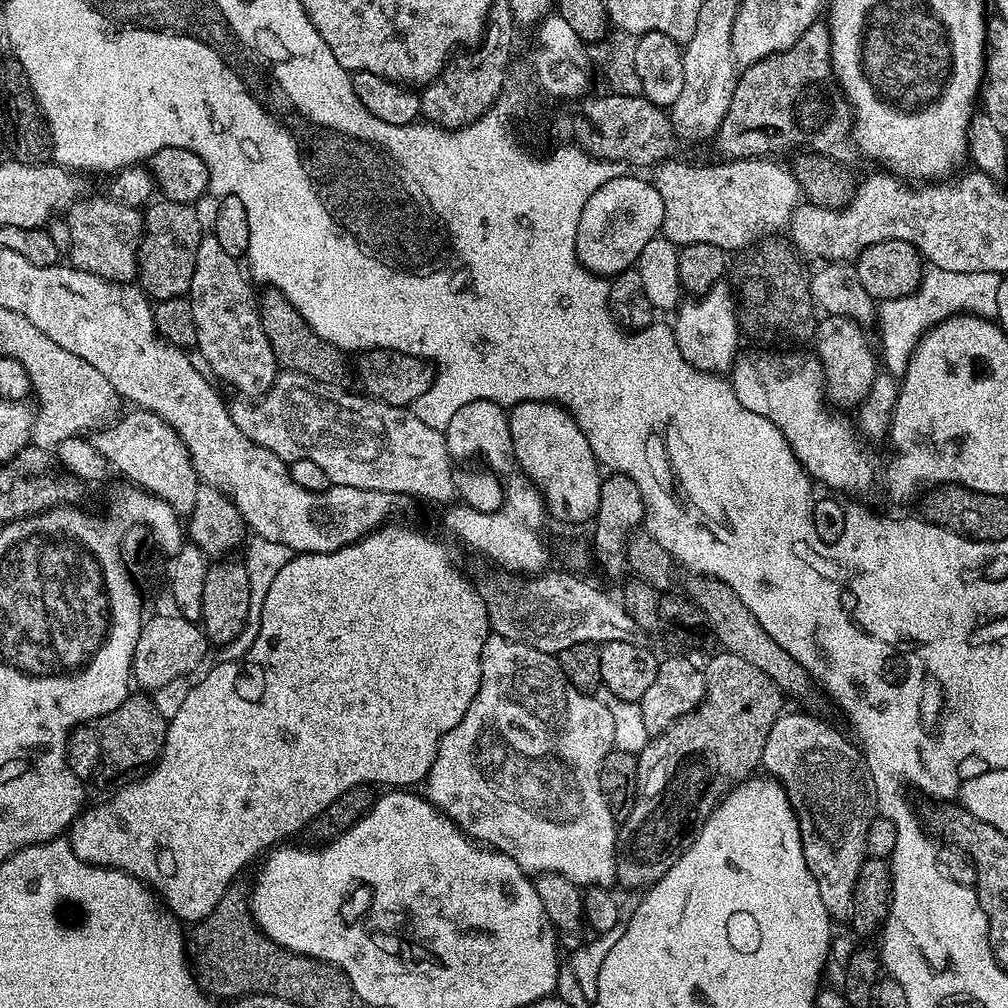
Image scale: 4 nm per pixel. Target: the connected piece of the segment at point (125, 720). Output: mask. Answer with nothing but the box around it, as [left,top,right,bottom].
[98,694,168,780]

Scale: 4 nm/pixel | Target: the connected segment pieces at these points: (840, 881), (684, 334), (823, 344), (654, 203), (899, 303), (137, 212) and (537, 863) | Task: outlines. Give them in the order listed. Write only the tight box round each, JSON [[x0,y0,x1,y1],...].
[[762,712,877,922],[674,282,742,374],[814,315,878,409],[575,174,665,278],[878,267,1001,378],[66,198,144,282],[426,634,618,889]]

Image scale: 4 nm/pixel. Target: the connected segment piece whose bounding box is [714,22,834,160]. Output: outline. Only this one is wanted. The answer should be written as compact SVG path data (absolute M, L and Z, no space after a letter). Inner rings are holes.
M817 22L805 30L794 46L747 65L739 73L730 106L714 137L724 155L721 157L768 158L772 156L768 148L780 148L788 140L796 140L800 128L816 124L816 116L820 116L820 88L824 88L824 80L834 80L828 59L828 27Z

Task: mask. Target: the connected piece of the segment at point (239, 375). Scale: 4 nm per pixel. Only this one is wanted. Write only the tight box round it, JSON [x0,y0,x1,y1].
[188,235,278,400]

